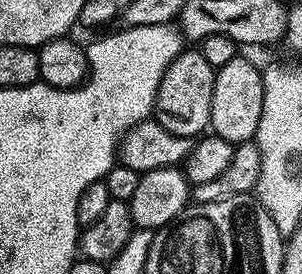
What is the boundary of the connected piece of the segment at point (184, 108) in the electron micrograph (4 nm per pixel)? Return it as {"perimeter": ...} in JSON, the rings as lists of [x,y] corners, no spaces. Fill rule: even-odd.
{"perimeter":[[[183,51],[164,71],[160,87],[156,91],[154,107],[156,119],[172,135],[197,138],[210,129],[212,115],[212,87],[216,70],[200,51]]]}

